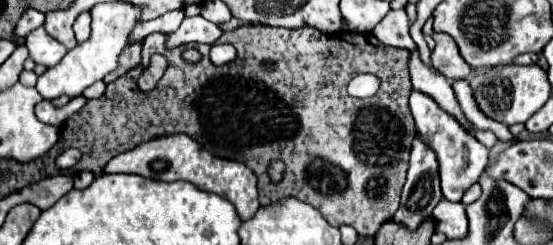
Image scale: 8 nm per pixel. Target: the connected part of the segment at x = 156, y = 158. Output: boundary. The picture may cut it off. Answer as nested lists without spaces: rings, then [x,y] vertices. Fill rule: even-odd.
[[[167,136],[167,138],[157,138],[147,144],[139,144],[137,148],[123,152],[115,158],[111,158],[105,168],[105,174],[115,174],[115,172],[127,172],[127,174],[139,174],[163,182],[175,182],[175,180],[185,180],[195,184],[199,190],[213,192],[225,200],[229,200],[241,220],[249,220],[257,208],[257,178],[255,174],[243,166],[241,162],[231,162],[213,156],[207,152],[201,144],[191,140],[189,136]]]

